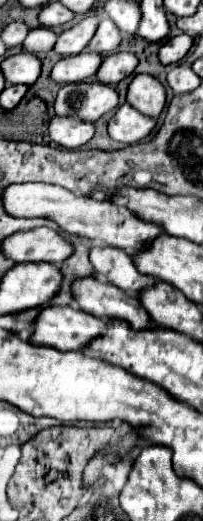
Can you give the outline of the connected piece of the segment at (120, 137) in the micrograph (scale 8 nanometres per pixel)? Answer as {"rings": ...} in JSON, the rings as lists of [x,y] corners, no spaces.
{"rings":[[[122,104],[108,124],[108,134],[116,142],[136,144],[142,138],[146,138],[154,126],[156,126],[154,118],[136,112],[130,104]]]}

